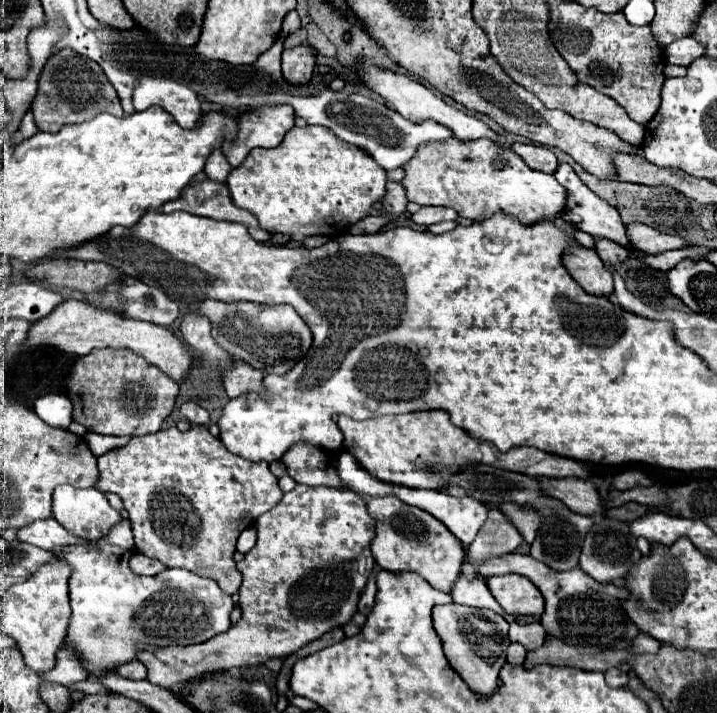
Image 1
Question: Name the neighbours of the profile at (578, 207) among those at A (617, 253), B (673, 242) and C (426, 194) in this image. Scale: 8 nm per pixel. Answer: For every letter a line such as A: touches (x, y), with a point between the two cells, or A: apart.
A: touches (613, 241)
B: touches (626, 236)
C: touches (565, 189)

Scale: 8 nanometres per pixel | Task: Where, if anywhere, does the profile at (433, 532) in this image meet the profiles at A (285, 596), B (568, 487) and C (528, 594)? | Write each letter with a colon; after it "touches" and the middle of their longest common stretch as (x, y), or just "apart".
A: touches (374, 528)
B: apart
C: apart

